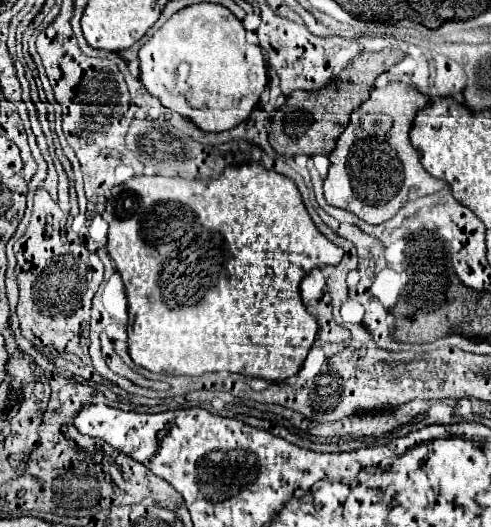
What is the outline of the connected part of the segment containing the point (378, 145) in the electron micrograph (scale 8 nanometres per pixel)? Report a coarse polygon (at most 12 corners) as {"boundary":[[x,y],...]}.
{"boundary":[[372,89],[328,155],[324,197],[366,223],[446,181],[410,143],[430,99]]}

